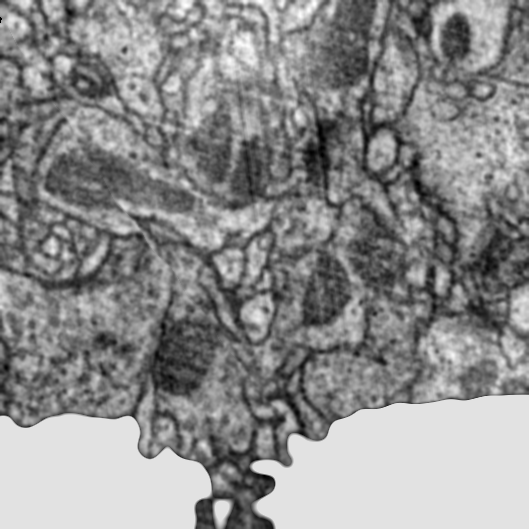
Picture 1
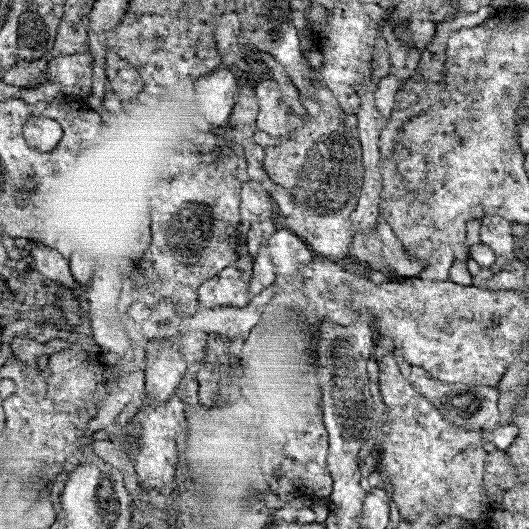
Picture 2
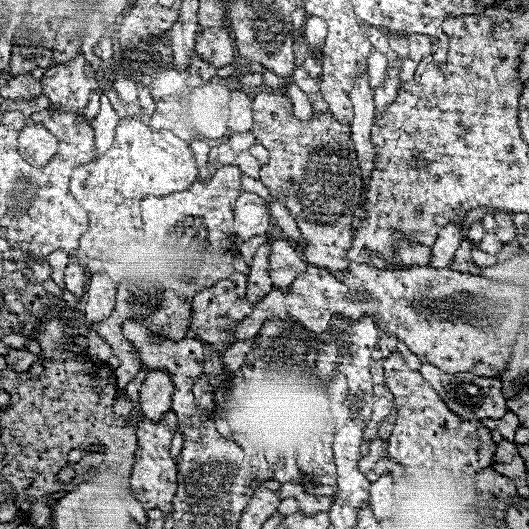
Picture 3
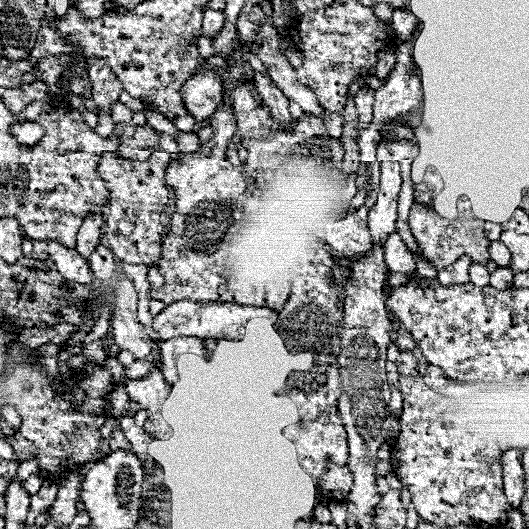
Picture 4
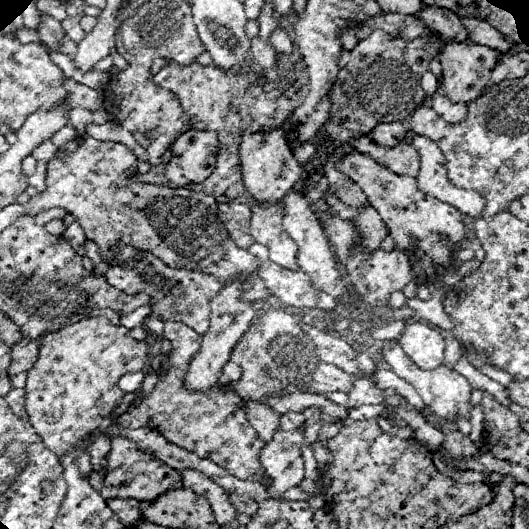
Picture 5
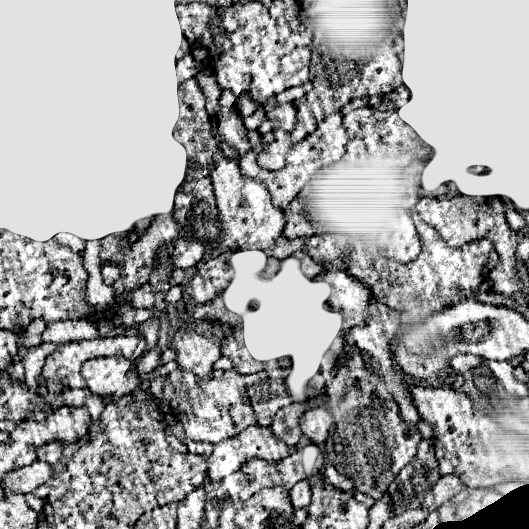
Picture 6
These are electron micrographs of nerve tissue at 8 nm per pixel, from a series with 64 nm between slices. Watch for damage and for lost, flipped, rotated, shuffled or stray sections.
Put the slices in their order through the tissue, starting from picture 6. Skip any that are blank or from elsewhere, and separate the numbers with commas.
6, 5, 4, 2, 3, 1

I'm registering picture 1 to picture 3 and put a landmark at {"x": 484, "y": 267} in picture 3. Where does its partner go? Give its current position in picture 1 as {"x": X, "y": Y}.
{"x": 63, "y": 224}

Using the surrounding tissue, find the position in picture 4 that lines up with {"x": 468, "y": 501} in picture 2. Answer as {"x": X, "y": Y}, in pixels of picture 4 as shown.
{"x": 486, "y": 501}

